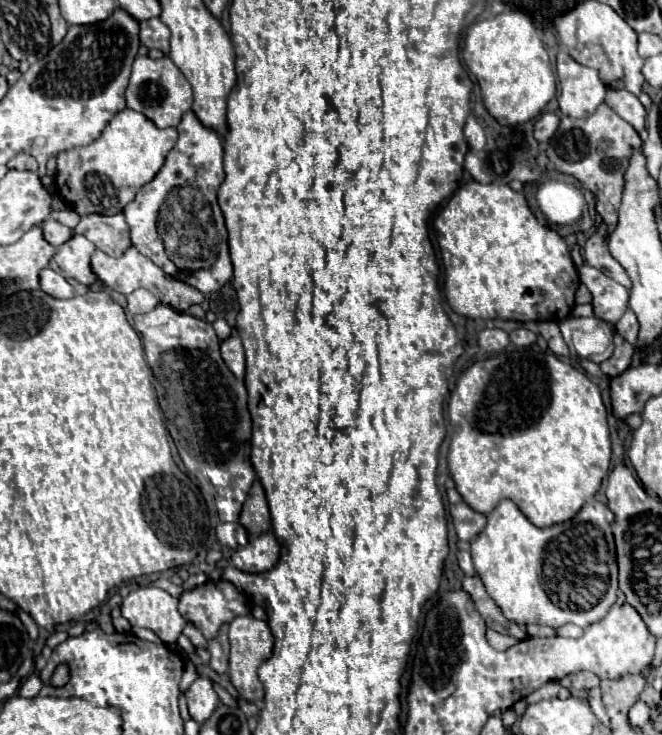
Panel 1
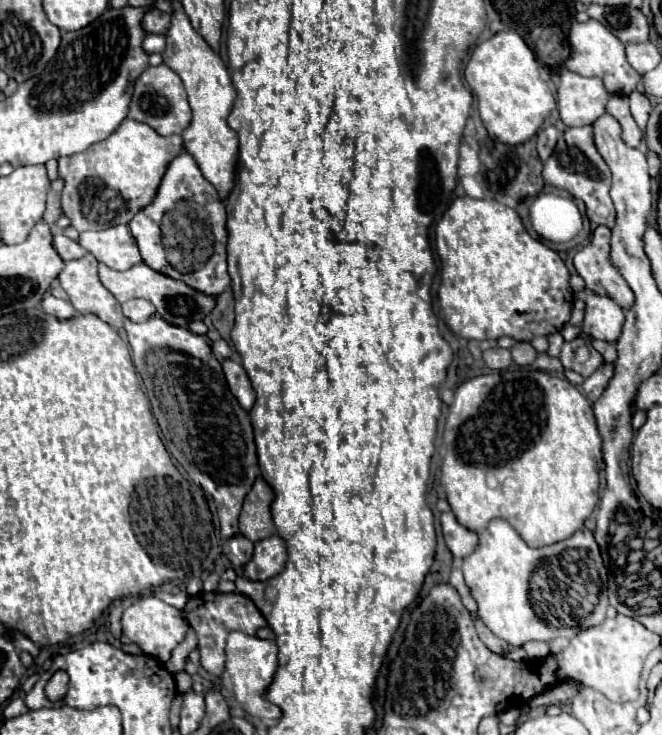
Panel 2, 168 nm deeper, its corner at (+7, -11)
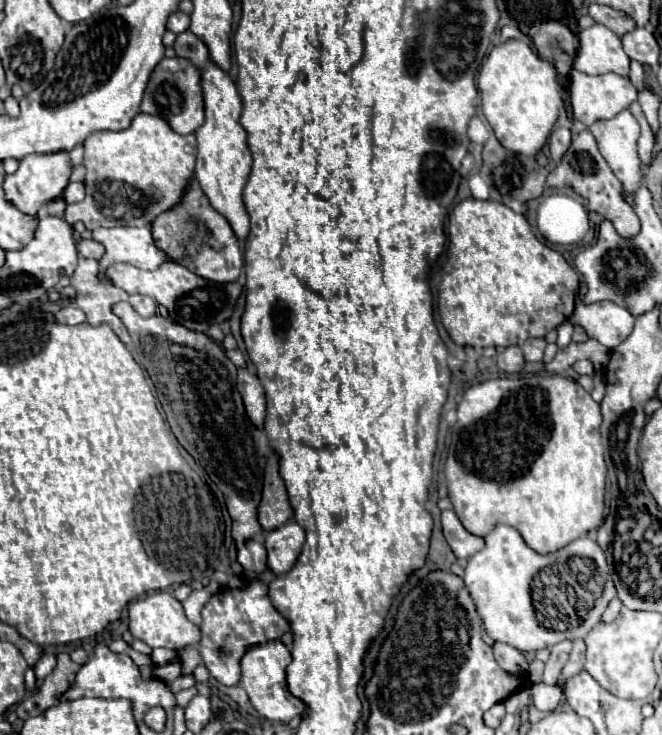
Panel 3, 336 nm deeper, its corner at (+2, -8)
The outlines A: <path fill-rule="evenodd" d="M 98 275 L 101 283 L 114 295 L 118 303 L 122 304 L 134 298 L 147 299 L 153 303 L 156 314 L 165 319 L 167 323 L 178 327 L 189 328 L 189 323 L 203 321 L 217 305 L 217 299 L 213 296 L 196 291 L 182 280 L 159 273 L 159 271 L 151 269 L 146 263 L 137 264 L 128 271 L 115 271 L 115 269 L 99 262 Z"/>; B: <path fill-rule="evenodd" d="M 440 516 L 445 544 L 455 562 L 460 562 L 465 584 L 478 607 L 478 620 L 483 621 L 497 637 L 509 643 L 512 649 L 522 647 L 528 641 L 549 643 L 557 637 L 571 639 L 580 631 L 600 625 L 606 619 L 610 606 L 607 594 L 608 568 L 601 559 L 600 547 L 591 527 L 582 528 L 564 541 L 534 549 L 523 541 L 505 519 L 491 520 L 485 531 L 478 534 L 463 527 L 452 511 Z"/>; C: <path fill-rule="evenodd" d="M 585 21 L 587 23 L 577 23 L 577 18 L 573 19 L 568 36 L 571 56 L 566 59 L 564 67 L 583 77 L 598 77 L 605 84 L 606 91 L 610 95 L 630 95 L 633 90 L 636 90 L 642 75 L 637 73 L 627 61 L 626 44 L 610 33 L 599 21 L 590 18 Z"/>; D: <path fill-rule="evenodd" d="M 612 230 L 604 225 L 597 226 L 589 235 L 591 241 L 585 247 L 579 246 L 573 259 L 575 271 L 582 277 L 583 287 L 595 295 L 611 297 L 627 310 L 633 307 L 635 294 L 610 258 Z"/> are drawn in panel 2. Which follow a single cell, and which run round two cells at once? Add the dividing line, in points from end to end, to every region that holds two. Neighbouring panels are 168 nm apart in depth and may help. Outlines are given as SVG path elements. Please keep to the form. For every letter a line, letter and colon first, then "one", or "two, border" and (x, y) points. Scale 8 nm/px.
A: one
B: two, border (478, 534), (475, 548), (459, 561)
C: one
D: one

